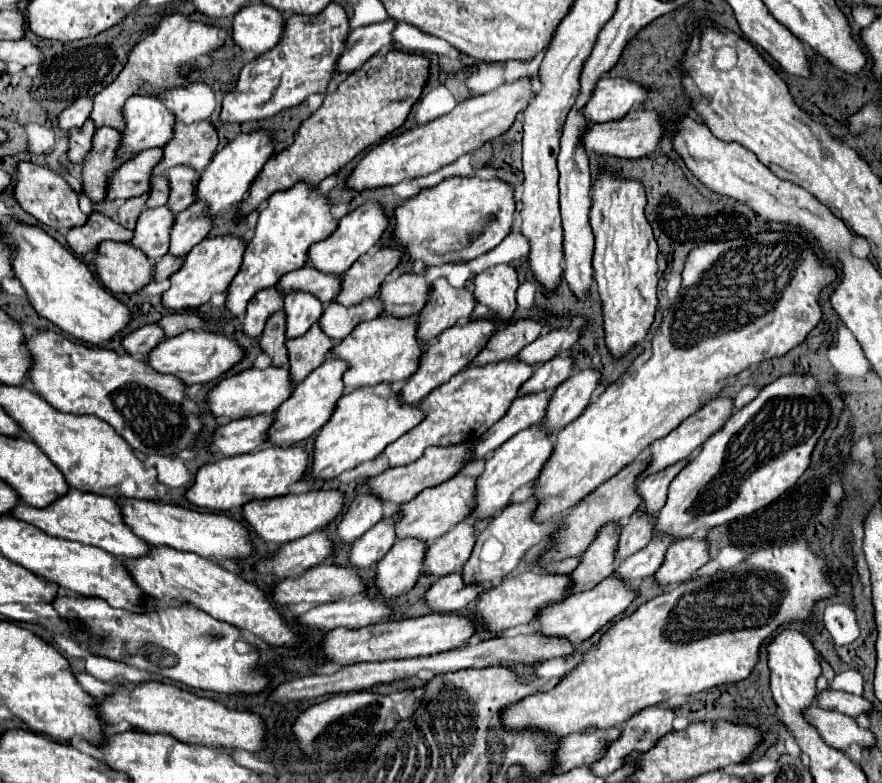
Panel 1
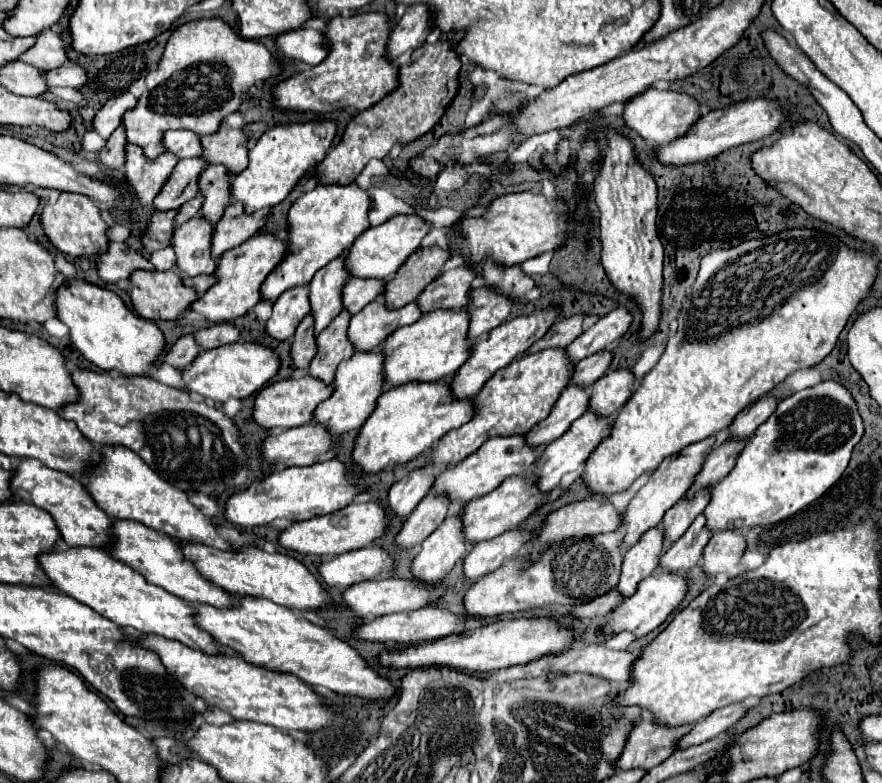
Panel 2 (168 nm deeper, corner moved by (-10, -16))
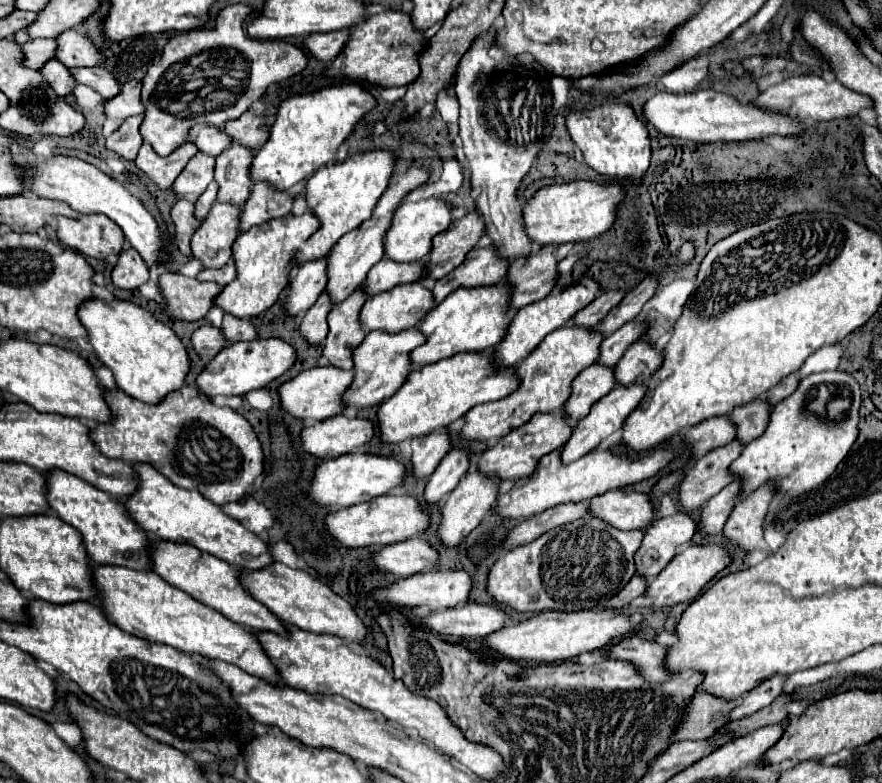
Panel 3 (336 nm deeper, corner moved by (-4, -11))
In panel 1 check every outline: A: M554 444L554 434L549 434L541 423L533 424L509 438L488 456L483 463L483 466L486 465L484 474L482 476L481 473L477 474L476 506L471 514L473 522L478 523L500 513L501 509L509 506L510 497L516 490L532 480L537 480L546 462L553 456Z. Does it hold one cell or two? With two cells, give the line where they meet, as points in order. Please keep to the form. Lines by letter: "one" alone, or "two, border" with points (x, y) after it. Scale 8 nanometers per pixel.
A: one

